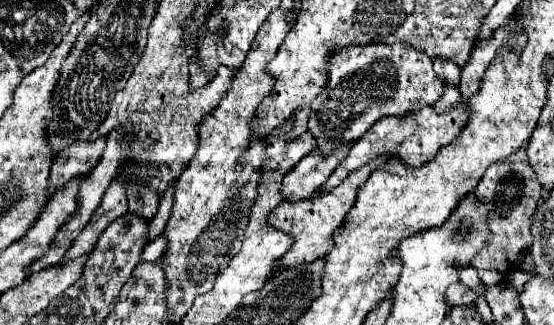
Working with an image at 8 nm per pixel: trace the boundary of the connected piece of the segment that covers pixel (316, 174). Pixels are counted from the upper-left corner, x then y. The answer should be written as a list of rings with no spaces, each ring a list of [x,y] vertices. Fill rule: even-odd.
[[[351,144],[339,146],[335,150],[335,154],[329,156],[329,160],[321,160],[321,156],[317,156],[317,154],[301,158],[283,178],[281,200],[297,202],[297,200],[303,200],[303,198],[311,196],[313,192],[317,192],[317,188],[321,188],[321,184],[325,184],[325,180],[331,176],[333,166],[339,164],[347,156],[349,148],[351,148]]]

